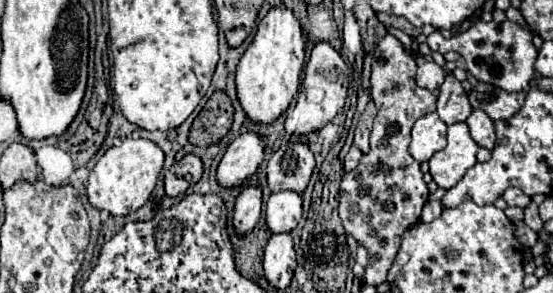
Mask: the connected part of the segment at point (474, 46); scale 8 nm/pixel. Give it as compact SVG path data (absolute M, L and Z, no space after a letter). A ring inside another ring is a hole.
M479 20L475 26L471 26L467 32L445 38L441 32L433 32L427 36L427 44L431 50L437 50L441 54L455 50L459 52L465 62L467 70L479 80L493 84L505 92L527 92L529 82L535 78L535 60L537 60L537 48L533 46L533 34L521 26L517 26L511 20L505 20L503 24L497 22L483 22Z

